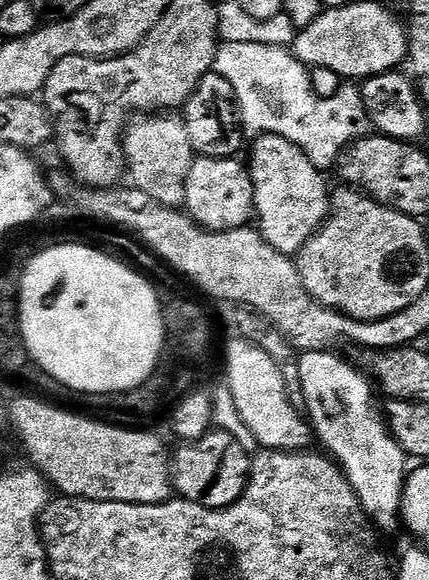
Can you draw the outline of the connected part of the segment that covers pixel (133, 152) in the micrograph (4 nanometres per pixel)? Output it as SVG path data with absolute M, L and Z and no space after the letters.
M151 114L139 118L126 129L123 138L125 172L130 183L149 198L161 202L166 208L179 208L185 198L185 178L189 178L189 166L197 154L189 142L189 130L179 114Z

